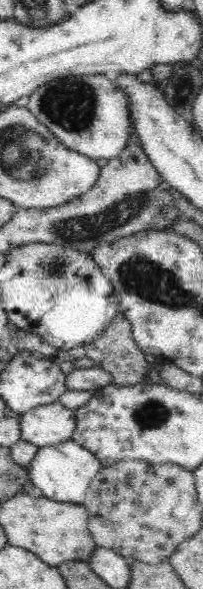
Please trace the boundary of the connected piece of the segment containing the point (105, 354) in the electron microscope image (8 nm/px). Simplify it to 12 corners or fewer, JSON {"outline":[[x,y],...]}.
{"outline":[[119,313],[86,356],[114,383],[147,380],[145,353]]}

